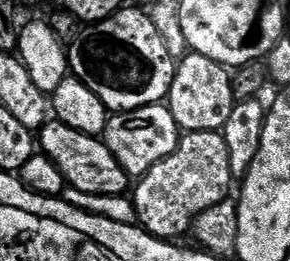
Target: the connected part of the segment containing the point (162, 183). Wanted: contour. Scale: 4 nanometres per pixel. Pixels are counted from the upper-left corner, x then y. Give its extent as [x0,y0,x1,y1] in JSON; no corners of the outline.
[132,130,234,239]

